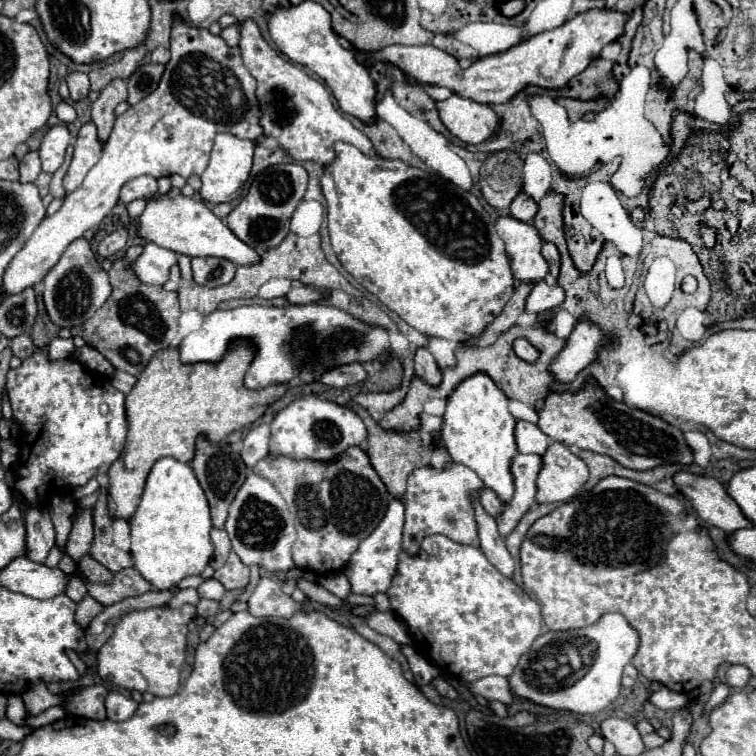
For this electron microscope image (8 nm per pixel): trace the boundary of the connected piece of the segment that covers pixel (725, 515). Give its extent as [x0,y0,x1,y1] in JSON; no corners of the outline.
[674,471,754,533]

